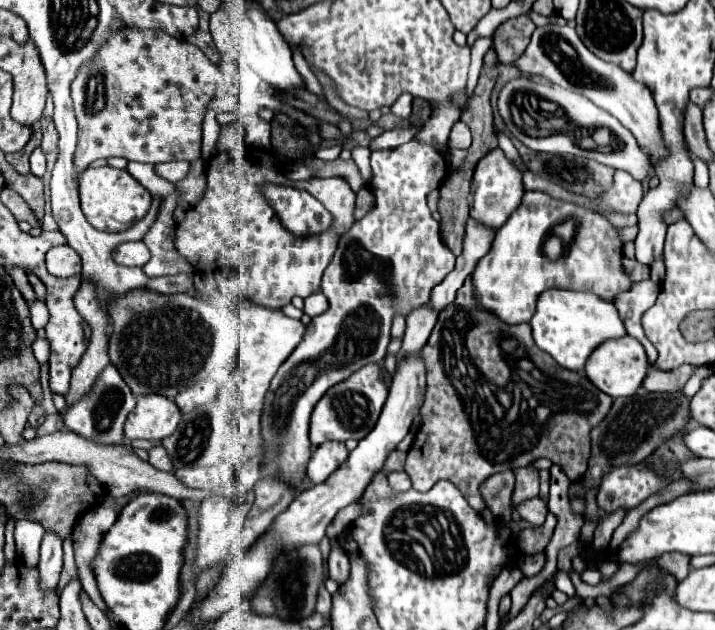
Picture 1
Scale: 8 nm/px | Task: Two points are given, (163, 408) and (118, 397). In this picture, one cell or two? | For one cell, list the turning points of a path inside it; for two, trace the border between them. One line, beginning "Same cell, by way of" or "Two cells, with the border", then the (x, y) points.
Two cells, with the border (129, 443), (127, 442), (127, 439), (124, 439), (123, 428), (127, 416), (135, 409), (137, 403), (137, 396)

